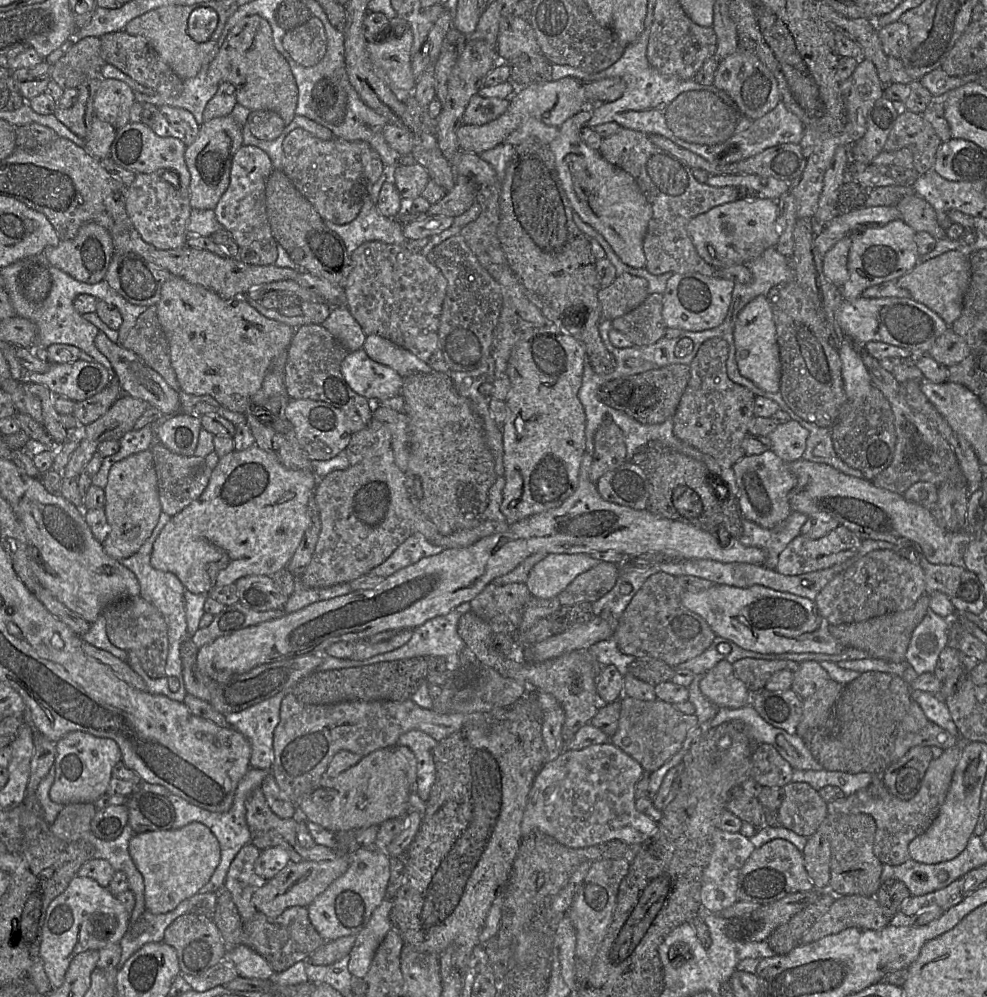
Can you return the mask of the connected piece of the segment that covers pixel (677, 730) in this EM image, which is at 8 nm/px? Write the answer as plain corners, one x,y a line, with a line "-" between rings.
622,696
617,730
610,738
613,745
636,760
645,772
654,772
682,747
687,735
700,726
697,716
684,714
673,704
661,700
639,700

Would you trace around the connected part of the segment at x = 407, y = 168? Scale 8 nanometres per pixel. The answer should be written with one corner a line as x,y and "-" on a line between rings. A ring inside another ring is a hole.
415,163
393,168
392,180
403,200
413,200
422,195
430,176
422,165

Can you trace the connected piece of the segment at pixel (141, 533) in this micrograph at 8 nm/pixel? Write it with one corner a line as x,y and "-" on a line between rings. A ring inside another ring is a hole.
151,450
136,453
112,465
104,492
104,511
110,532
102,544
107,555
121,561
141,548
151,536
162,513

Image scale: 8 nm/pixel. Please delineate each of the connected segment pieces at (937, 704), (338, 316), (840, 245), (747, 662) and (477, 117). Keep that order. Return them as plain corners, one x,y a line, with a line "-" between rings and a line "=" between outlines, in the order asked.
911,691
911,701
915,701
916,703
919,704
921,709
923,710
925,716
929,721
932,723
938,725
939,727
945,729
947,732
949,732
953,737
955,737
957,740
961,737
961,740
963,742
969,742
965,741
962,735
960,734
956,724
951,718
950,712
944,702
943,699
939,697
939,695
933,695
927,692
922,692
922,691
=
346,305
332,307
329,317
321,325
325,327
349,352
361,349
367,337
=
845,236
822,257
824,275
838,287
842,287
849,279
848,255
851,244
850,237
=
745,658
733,663
732,668
737,678
753,694
765,689
766,683
774,673
781,670
796,672
799,669
799,663
792,660
=
474,95
465,109
463,123
467,125
487,124
500,117
508,106
509,99
484,98

